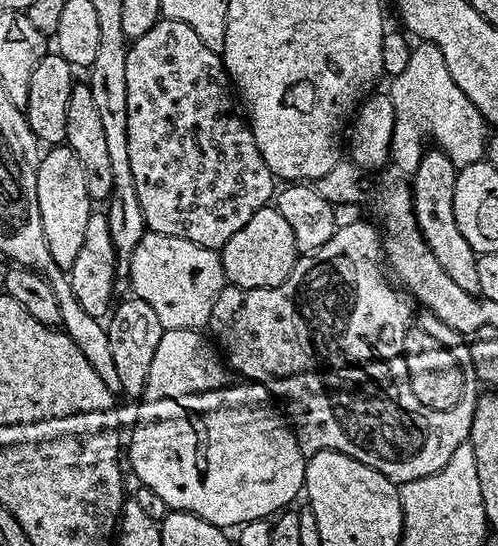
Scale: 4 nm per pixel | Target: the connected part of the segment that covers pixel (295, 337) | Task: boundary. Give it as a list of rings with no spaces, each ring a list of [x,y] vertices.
[[[381,241],[377,245],[377,257],[375,259],[357,259],[357,263],[344,263],[340,260],[332,260],[330,261],[325,255],[326,252],[324,250],[319,250],[312,252],[308,257],[302,258],[296,265],[293,266],[293,271],[289,274],[285,280],[279,284],[277,287],[237,287],[234,285],[225,285],[222,286],[221,292],[219,293],[217,300],[215,301],[215,305],[211,309],[210,319],[208,326],[213,329],[214,333],[217,334],[216,342],[219,344],[221,342],[221,347],[225,350],[224,358],[227,360],[228,366],[230,368],[233,367],[235,370],[238,371],[238,376],[244,377],[246,380],[252,381],[254,383],[261,383],[264,387],[266,387],[269,392],[275,393],[276,398],[280,400],[282,399],[285,403],[301,403],[304,401],[308,395],[317,395],[317,428],[314,431],[300,431],[296,432],[297,440],[299,441],[299,445],[301,446],[301,451],[305,454],[306,457],[310,455],[314,455],[315,453],[319,453],[320,451],[337,451],[339,454],[349,455],[355,461],[362,462],[365,466],[370,466],[371,469],[377,470],[379,473],[386,475],[387,478],[392,479],[393,482],[400,485],[402,483],[410,483],[411,481],[415,481],[416,479],[422,479],[423,477],[427,477],[428,475],[433,475],[437,471],[442,471],[445,467],[450,466],[454,462],[453,454],[457,451],[457,446],[460,443],[464,444],[466,440],[469,438],[469,427],[473,423],[473,412],[470,410],[468,406],[461,405],[458,406],[456,409],[452,410],[437,410],[433,407],[429,407],[427,404],[424,404],[423,401],[419,401],[419,398],[416,397],[415,393],[412,391],[412,385],[410,383],[410,368],[405,364],[404,353],[405,350],[405,339],[407,332],[412,324],[411,319],[413,317],[413,306],[414,302],[412,298],[406,292],[399,292],[400,294],[395,291],[394,287],[389,283],[388,279],[385,277],[385,267],[384,267],[384,250],[383,250],[383,242]]]

